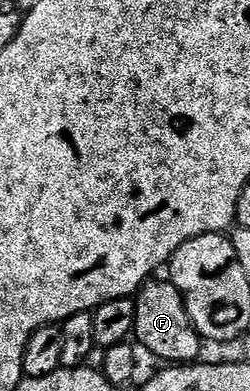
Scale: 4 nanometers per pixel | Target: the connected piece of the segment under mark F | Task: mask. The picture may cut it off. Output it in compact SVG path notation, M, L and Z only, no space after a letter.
M148 280L135 298L137 324L133 335L134 341L144 351L147 349L153 357L160 358L163 364L194 363L198 359L195 357L199 354L201 339L191 324L191 317L185 308L185 300L170 280L155 281Z

